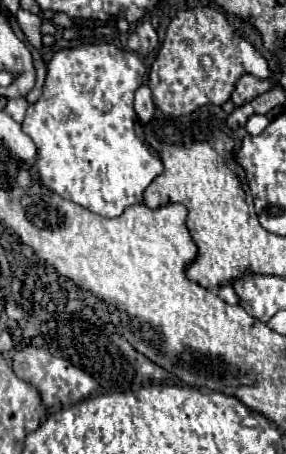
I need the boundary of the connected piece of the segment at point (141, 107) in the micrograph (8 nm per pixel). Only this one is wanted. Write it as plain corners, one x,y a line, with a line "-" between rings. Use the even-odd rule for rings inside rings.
142,85
138,87
136,91
136,97
134,97
134,109
140,117
142,123
150,123
150,119
154,117
154,103
152,103
152,93
150,93
150,87
148,85

